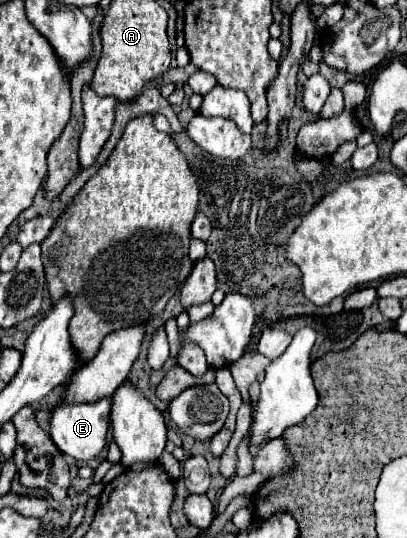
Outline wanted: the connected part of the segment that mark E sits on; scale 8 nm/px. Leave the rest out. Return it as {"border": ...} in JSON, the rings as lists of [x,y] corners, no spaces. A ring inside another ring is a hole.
{"border":[[[103,397],[101,401],[95,401],[95,403],[77,403],[77,405],[59,399],[59,403],[55,405],[55,409],[51,411],[51,417],[49,417],[51,439],[57,445],[57,449],[77,461],[89,461],[89,459],[97,457],[103,451],[103,447],[107,445],[109,405],[111,405],[109,397]]]}

